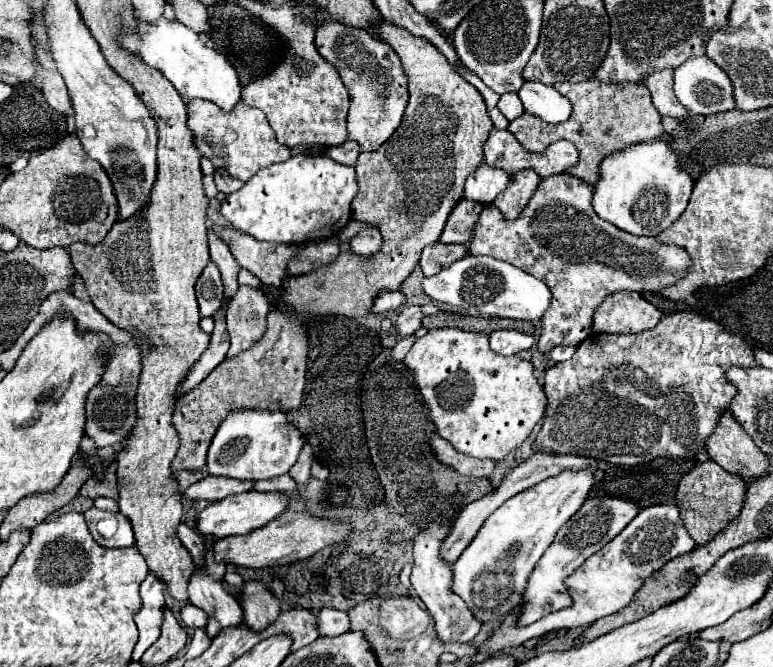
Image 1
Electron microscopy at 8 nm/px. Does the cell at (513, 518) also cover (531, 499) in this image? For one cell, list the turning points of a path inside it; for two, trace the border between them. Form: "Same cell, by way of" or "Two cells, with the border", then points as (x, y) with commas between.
Same cell, by way of (520, 506)

